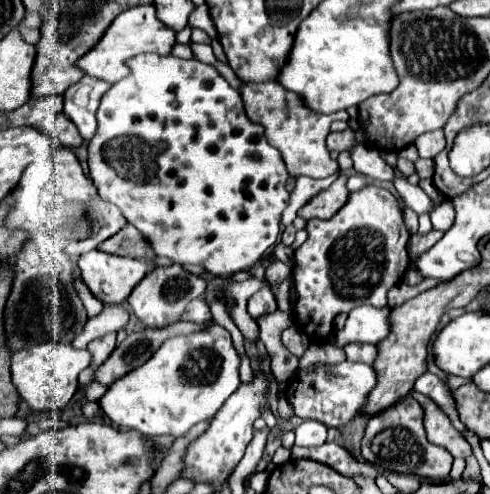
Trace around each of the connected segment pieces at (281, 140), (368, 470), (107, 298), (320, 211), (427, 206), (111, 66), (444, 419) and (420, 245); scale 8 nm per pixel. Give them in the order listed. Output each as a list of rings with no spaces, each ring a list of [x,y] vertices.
[[[278,82],[244,84],[242,100],[248,118],[256,124],[262,124],[266,128],[268,144],[280,150],[290,176],[326,178],[338,170],[338,162],[330,158],[330,152],[326,148],[326,136],[334,120],[348,120],[346,112],[336,112],[336,114],[314,112],[304,104],[304,100],[296,92],[282,88]]]
[[[326,442],[322,446],[316,448],[300,448],[300,446],[292,446],[292,458],[300,458],[300,456],[308,456],[312,460],[320,460],[322,464],[328,464],[332,468],[336,468],[336,472],[352,478],[354,474],[362,474],[362,476],[372,476],[376,478],[376,470],[366,464],[366,462],[356,462],[354,458],[350,458],[348,450],[334,444],[334,442]]]
[[[92,250],[88,254],[84,254],[78,260],[78,266],[82,270],[82,280],[86,282],[86,286],[90,288],[90,292],[102,300],[104,304],[120,304],[126,302],[126,298],[130,296],[132,288],[156,266],[168,266],[172,264],[168,258],[154,258],[152,262],[148,260],[134,260],[134,258],[124,258],[124,256],[114,256],[114,254],[106,254],[100,250]]]
[[[340,174],[332,184],[330,188],[322,190],[320,194],[316,194],[312,200],[308,200],[300,210],[298,210],[298,216],[304,218],[304,220],[310,220],[310,218],[320,218],[320,220],[328,220],[332,218],[346,202],[348,202],[348,188],[346,188],[346,176]]]
[[[398,178],[398,180],[394,182],[394,186],[396,186],[398,194],[402,196],[404,204],[406,204],[408,208],[412,208],[418,215],[424,213],[430,214],[432,210],[436,208],[436,204],[434,204],[418,186],[408,184],[406,178]]]
[[[152,4],[134,6],[134,8],[124,10],[110,24],[110,28],[104,32],[104,36],[96,44],[96,48],[92,48],[86,56],[82,56],[82,60],[78,60],[78,64],[88,76],[94,76],[94,78],[100,78],[100,80],[106,80],[106,82],[114,84],[128,74],[126,60],[130,60],[138,54],[146,54],[146,52],[168,56],[174,44],[176,44],[176,32],[170,26],[166,26],[164,22],[158,20],[156,8]]]
[[[412,392],[412,396],[424,406],[424,426],[428,432],[428,440],[446,448],[454,458],[468,458],[472,456],[472,446],[468,440],[452,426],[446,412],[428,396]]]
[[[430,230],[430,232],[424,234],[424,236],[414,234],[414,236],[410,238],[410,242],[408,242],[410,256],[412,256],[412,258],[418,258],[422,252],[426,252],[428,248],[432,248],[432,246],[442,238],[442,236],[444,236],[444,234],[438,232],[438,230]]]

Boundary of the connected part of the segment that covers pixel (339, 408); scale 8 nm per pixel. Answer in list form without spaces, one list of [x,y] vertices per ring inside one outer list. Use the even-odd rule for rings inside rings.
[[[342,362],[338,366],[322,366],[310,372],[296,372],[292,380],[308,382],[308,392],[296,390],[296,394],[288,394],[290,404],[296,408],[296,416],[306,420],[318,420],[328,428],[338,428],[350,422],[360,414],[370,390],[376,386],[376,370],[370,364],[362,362]]]

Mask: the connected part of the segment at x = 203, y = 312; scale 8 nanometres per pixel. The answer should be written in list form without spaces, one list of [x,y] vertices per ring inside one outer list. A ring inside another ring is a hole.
[[[196,298],[196,300],[192,300],[188,304],[182,320],[188,320],[188,322],[208,322],[208,320],[212,320],[212,314],[210,314],[208,304],[202,298]]]

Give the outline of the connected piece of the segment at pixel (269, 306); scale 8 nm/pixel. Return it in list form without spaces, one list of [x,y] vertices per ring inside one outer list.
[[[266,286],[262,290],[258,290],[256,294],[250,296],[248,300],[248,312],[252,318],[258,318],[262,316],[264,312],[274,312],[278,306],[276,306],[276,298],[272,294],[272,290]]]

